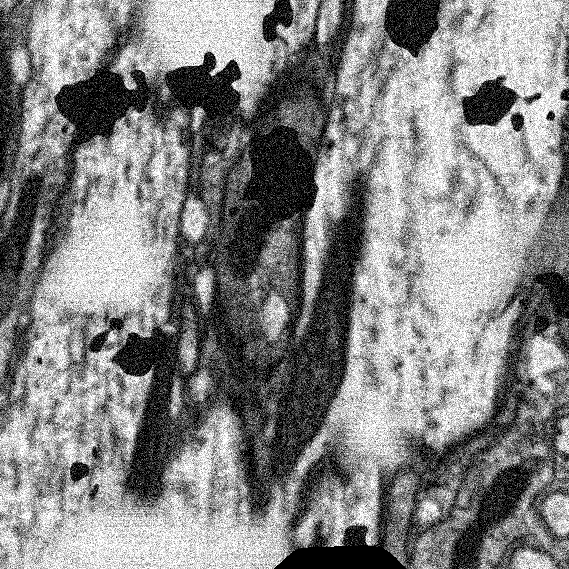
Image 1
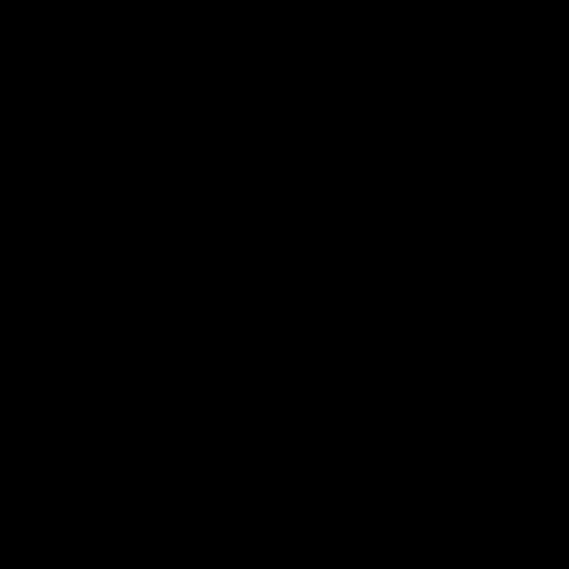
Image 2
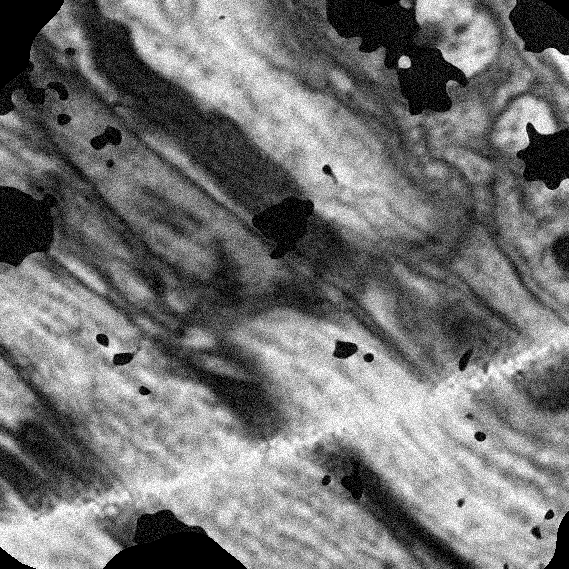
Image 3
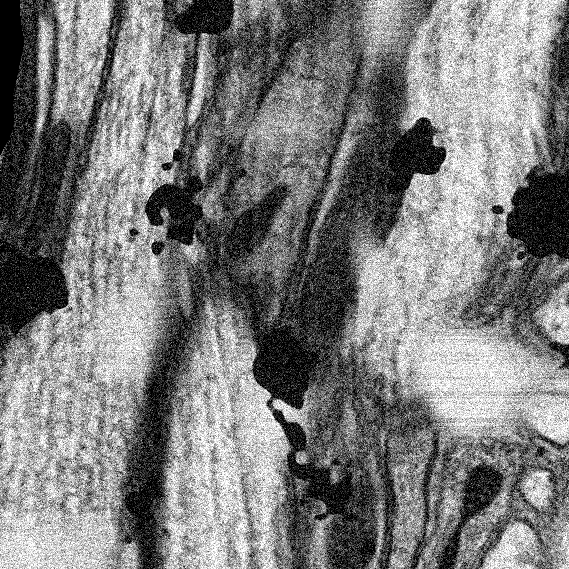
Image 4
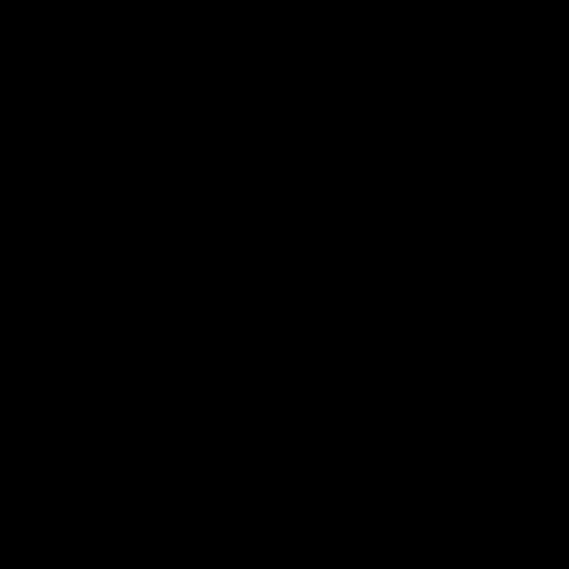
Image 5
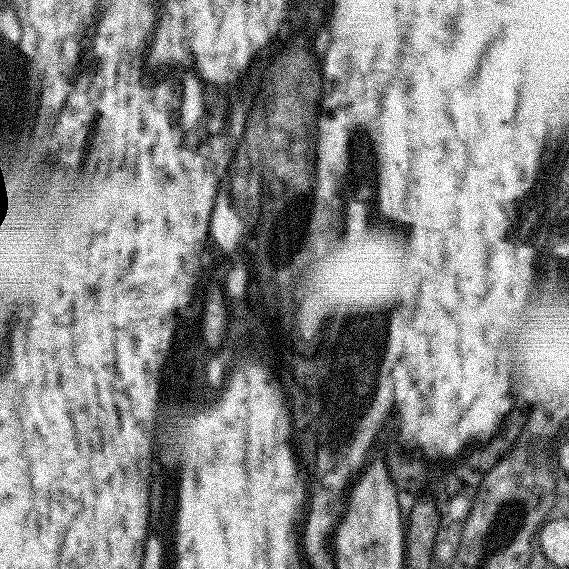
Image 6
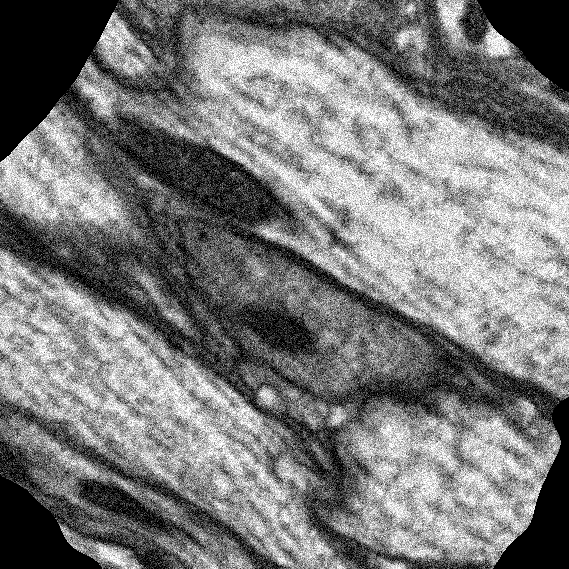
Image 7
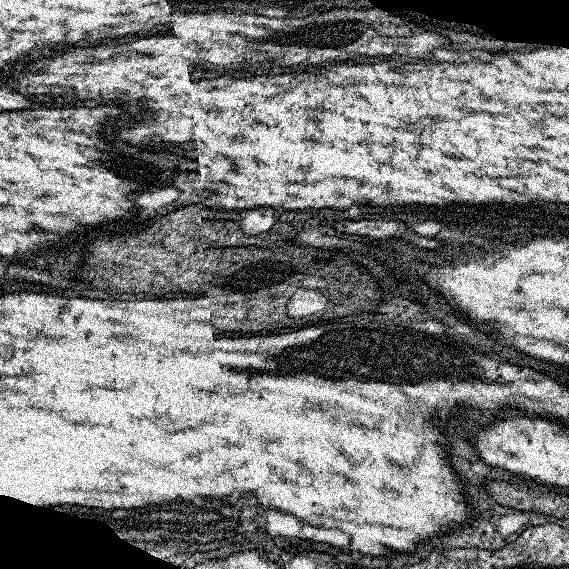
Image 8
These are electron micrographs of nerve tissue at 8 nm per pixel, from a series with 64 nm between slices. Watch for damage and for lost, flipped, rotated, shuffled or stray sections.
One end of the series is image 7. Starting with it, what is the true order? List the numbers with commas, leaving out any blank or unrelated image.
7, 8, 1, 6, 4, 3

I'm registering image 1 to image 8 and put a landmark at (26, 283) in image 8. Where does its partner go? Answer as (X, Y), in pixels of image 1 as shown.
(333, 63)

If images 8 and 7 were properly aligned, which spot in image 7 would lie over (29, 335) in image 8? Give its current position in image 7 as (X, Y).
(527, 340)

